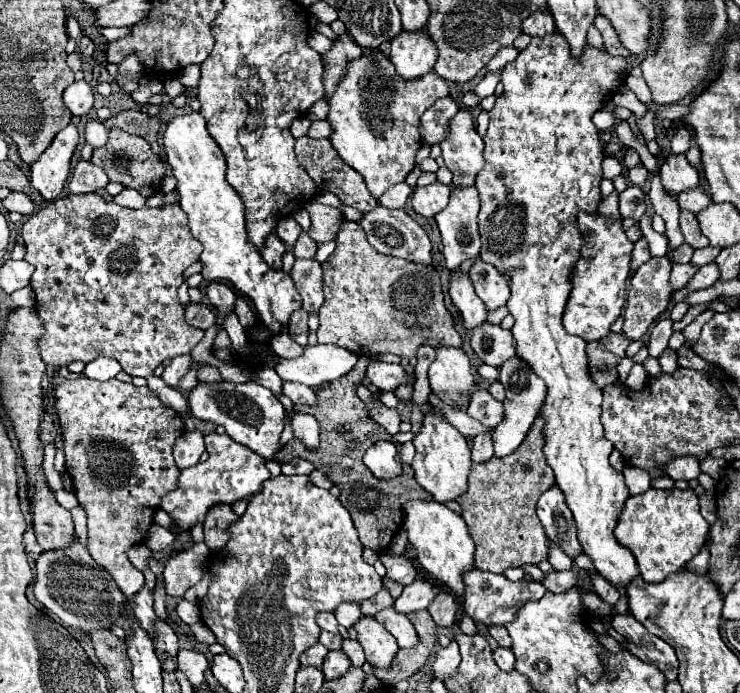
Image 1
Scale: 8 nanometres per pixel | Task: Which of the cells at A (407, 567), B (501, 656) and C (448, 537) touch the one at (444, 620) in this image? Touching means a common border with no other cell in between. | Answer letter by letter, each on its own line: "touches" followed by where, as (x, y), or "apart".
A: apart
B: apart
C: touches (451, 593)

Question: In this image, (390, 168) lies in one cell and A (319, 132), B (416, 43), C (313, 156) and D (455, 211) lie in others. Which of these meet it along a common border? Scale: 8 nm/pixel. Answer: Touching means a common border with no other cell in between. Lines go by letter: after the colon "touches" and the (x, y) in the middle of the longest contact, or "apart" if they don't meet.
A: touches (331, 125)
B: touches (402, 77)
C: touches (352, 168)
D: apart

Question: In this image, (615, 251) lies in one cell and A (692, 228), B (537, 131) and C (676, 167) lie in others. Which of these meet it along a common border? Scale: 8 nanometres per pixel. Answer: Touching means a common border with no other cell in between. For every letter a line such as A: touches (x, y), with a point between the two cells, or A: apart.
A: apart
B: touches (573, 274)
C: apart

